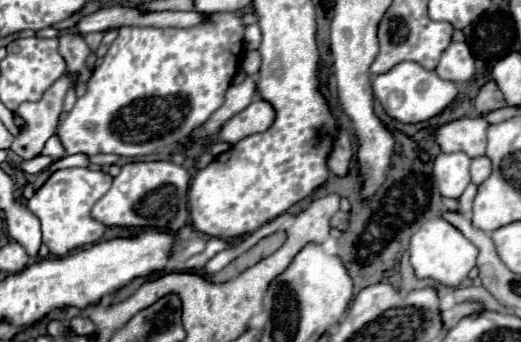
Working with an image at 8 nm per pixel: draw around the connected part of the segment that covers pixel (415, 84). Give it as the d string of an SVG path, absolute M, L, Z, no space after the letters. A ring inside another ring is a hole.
M398 63L388 73L378 75L372 83L372 89L384 111L402 123L422 123L440 115L460 93L454 81L444 81L436 75L436 71L428 71L416 63Z

